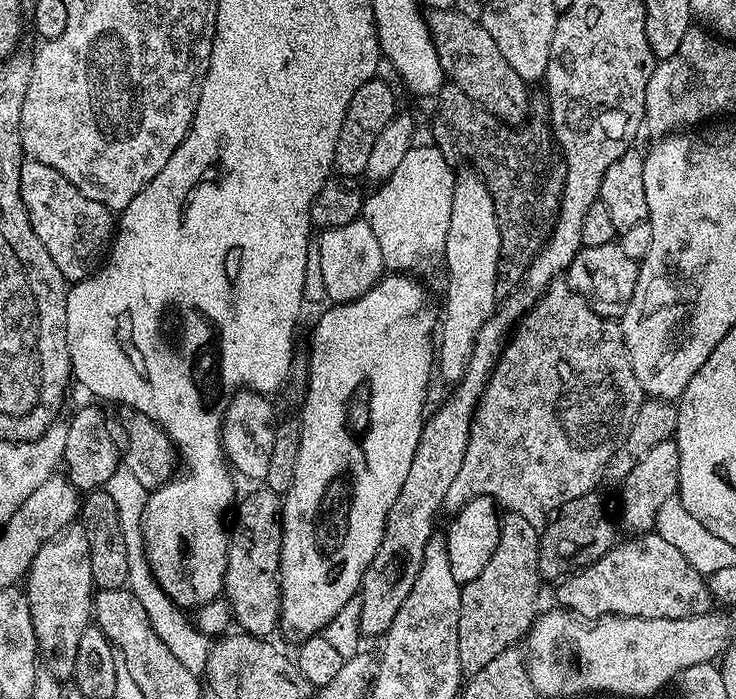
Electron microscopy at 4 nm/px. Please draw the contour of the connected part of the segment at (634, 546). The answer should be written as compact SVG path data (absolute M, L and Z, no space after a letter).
M640 534L635 538L628 538L628 541L617 543L612 549L608 551L602 558L598 558L598 562L587 564L586 567L581 568L561 579L555 585L556 600L555 603L561 608L568 609L569 612L576 613L577 616L585 616L590 621L598 620L607 617L609 614L614 616L633 616L634 618L650 618L650 619L668 619L682 620L690 616L702 616L709 611L708 608L714 604L714 599L708 590L708 581L704 573L694 570L694 566L690 566L690 562L686 562L686 558L682 558L682 553L670 546L670 542L666 542L666 538L657 536L655 534Z

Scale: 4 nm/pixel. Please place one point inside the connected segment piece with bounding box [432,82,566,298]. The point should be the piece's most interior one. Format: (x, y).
(522, 166)

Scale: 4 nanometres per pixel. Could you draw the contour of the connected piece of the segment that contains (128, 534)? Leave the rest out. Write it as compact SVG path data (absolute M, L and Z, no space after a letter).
M120 465L115 473L107 480L104 491L110 494L115 506L118 508L118 522L122 526L123 541L126 545L127 562L127 588L142 603L150 619L151 628L162 639L172 654L191 673L197 676L203 675L206 671L207 657L212 645L211 637L202 634L195 625L188 619L185 620L185 613L176 607L172 599L162 591L150 570L148 555L145 554L144 540L144 512L145 504L148 501L150 492L139 483L138 479L125 466Z

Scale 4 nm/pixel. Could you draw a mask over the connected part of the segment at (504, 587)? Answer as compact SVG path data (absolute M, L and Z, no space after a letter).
M508 512L500 521L500 537L494 554L490 554L490 563L482 569L482 574L460 590L460 613L458 614L458 662L461 673L465 677L478 674L482 666L486 666L502 654L502 650L519 645L527 637L538 615L536 603L540 600L540 532L537 525L526 522L522 514Z

